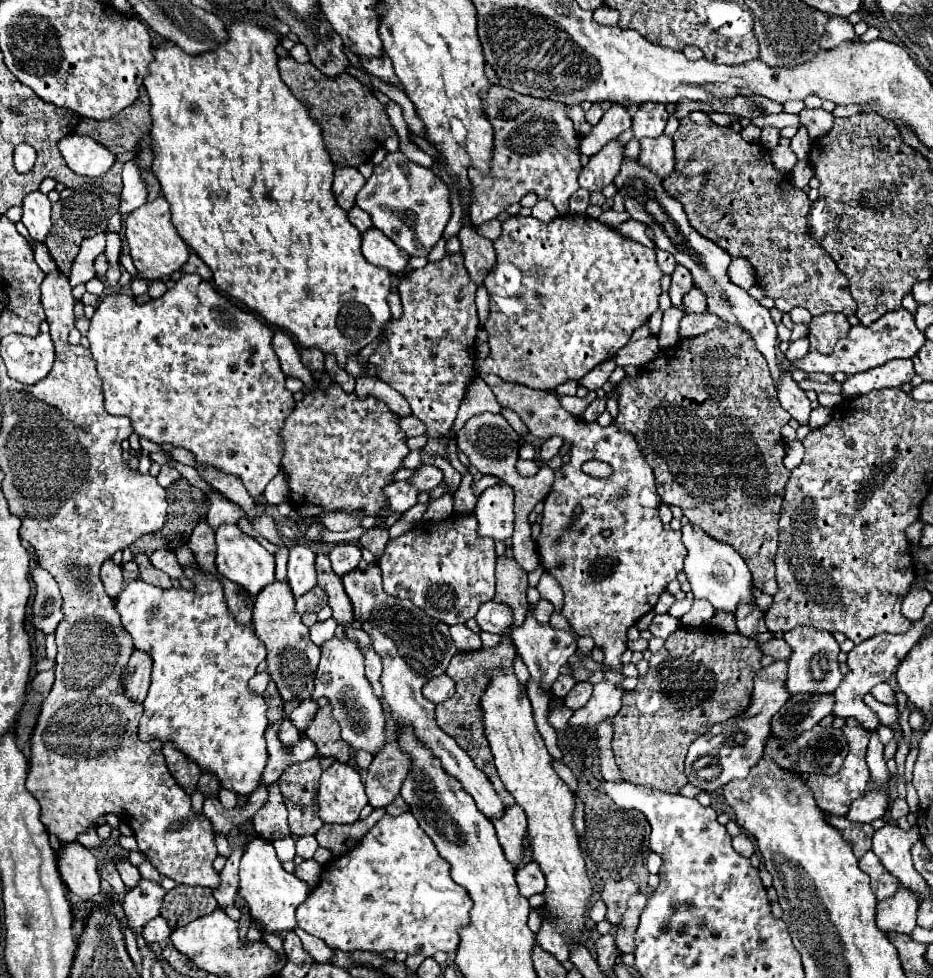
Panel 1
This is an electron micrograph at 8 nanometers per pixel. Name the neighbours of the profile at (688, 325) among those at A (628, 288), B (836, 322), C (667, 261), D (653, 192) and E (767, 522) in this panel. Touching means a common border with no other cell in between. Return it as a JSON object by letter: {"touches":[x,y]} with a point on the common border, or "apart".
{"A":"apart","B":"apart","C":"apart","D":{"touches":[714,313]},"E":{"touches":[708,330]}}

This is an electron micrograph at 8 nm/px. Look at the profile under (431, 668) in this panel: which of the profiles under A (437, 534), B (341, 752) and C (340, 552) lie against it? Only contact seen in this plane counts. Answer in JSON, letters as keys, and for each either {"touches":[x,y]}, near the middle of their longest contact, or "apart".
{"A":{"touches":[408,599]},"B":"apart","C":{"touches":[348,572]}}

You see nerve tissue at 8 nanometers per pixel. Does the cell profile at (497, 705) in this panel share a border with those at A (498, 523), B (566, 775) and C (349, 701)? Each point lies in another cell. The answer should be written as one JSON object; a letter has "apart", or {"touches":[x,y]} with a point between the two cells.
{"A":"apart","B":{"touches":[560,778]},"C":"apart"}

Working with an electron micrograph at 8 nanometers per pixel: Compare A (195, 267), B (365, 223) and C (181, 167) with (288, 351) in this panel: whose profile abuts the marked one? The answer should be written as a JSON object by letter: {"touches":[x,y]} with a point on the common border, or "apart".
{"A":"apart","B":"apart","C":{"touches":[291,336]}}

